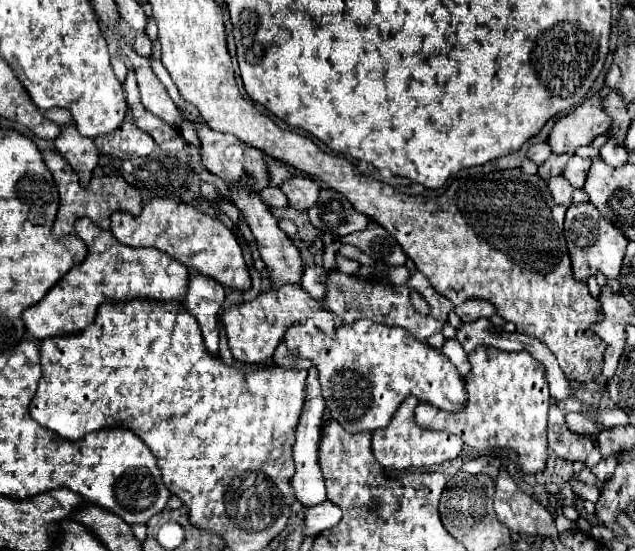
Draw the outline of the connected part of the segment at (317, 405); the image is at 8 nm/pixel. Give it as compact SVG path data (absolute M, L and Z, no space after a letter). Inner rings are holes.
M311 367L309 369L309 377L307 377L307 395L305 395L305 403L303 403L303 411L299 417L299 425L297 425L297 441L293 445L293 459L295 459L295 475L291 479L293 491L295 491L295 499L303 505L317 505L323 503L327 499L325 495L325 481L323 481L323 473L319 467L319 459L317 459L317 449L319 449L319 435L321 435L321 423L323 423L323 415L325 415L325 399L321 395L321 385L319 385L319 377L317 377L317 369Z

